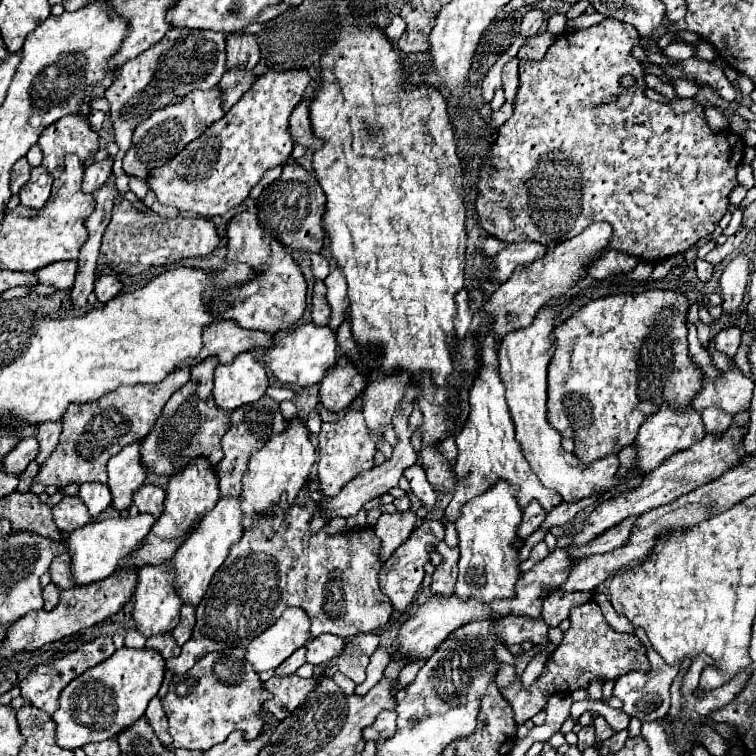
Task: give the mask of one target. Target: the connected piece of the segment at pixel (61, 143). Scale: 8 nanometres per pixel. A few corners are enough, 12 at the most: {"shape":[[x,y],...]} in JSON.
{"shape":[[72,114],[48,126],[38,140],[42,166],[58,178],[64,156],[88,164],[98,134]]}

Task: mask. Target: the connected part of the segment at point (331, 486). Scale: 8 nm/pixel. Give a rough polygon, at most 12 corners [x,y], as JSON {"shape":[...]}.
{"shape":[[362,412],[324,422],[318,484],[334,496],[374,468],[374,442]]}

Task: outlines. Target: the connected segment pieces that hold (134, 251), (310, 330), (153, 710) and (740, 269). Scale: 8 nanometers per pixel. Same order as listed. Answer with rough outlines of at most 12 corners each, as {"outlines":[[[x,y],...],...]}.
{"outlines":[[[112,210],[100,254],[134,276],[218,246],[206,218]],[[300,324],[264,354],[282,384],[312,386],[336,364],[336,334]],[[158,696],[150,700],[144,716],[160,744],[172,748],[166,734],[166,714]],[[748,256],[732,258],[720,276],[722,308],[736,314],[750,276]]]}

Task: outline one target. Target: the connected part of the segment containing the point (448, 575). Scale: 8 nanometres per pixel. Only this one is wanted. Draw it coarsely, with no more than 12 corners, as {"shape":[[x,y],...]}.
{"shape":[[438,542],[442,562],[432,574],[436,596],[454,592],[460,550]]}

